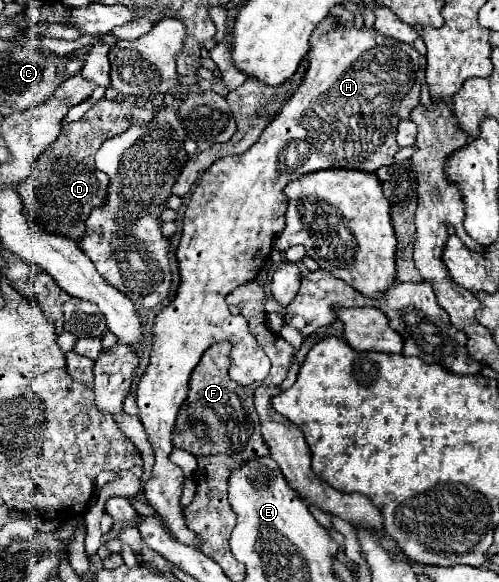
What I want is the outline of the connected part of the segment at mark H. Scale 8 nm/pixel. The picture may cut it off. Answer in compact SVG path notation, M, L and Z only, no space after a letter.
M327 18L323 20L313 36L311 36L311 52L309 52L309 66L307 66L307 72L303 76L303 82L301 86L297 88L297 92L283 104L283 108L273 116L273 120L269 122L269 126L263 130L261 138L245 152L245 154L239 154L239 156L225 156L223 160L217 160L213 166L209 166L205 170L205 174L201 176L201 180L197 182L195 186L195 192L187 204L187 210L185 210L185 216L183 216L183 232L181 232L181 242L177 246L177 260L179 260L179 272L181 272L181 284L179 284L179 290L177 290L177 296L175 300L163 308L157 318L155 318L155 326L153 326L153 334L155 334L155 340L153 340L153 350L151 350L151 362L147 366L147 370L143 372L139 384L137 384L137 406L139 406L139 420L143 422L143 428L147 432L147 438L155 450L155 466L153 466L153 472L151 472L151 478L147 480L145 484L145 498L147 502L155 508L155 512L161 516L161 520L165 522L165 526L173 532L173 536L183 542L183 544L189 544L189 546L197 546L197 538L193 532L187 530L185 526L185 520L183 520L183 510L181 510L181 504L179 504L179 498L181 498L181 492L183 492L183 482L185 482L185 476L181 472L181 468L177 464L173 464L169 460L169 454L173 450L173 442L171 442L171 436L173 436L173 428L175 428L175 420L177 420L177 412L179 412L179 406L181 402L187 398L187 392L189 392L189 378L191 378L191 372L193 368L197 366L197 362L201 360L203 352L215 344L215 342L221 342L221 340L231 340L233 342L233 352L230 354L230 367L229 376L232 380L239 385L247 386L255 384L255 382L261 382L267 378L269 374L269 368L271 368L271 362L269 358L265 356L265 352L257 346L253 334L249 332L247 328L247 320L243 316L233 316L225 304L225 296L239 284L245 284L247 280L253 280L257 274L259 274L259 268L263 264L263 260L269 256L271 248L273 248L273 238L281 232L281 228L285 228L285 208L287 208L287 196L285 196L285 186L291 182L291 180L297 180L299 176L305 176L309 172L317 172L317 170L327 170L327 168L347 168L347 170L361 170L361 172L375 172L379 170L381 166L389 166L393 164L393 158L395 154L399 152L399 144L393 136L393 132L397 132L397 108L401 106L401 100L405 98L405 94L409 92L409 88L415 84L417 80L417 70L421 68L421 56L419 52L409 46L409 44L403 44L399 40L393 40L393 38L385 38L381 36L377 30L373 28L343 28L343 26L337 26L333 28L333 24L337 22L337 18Z

